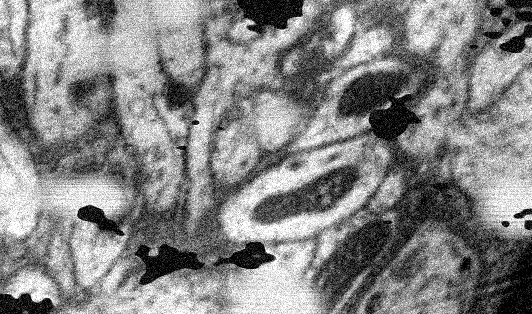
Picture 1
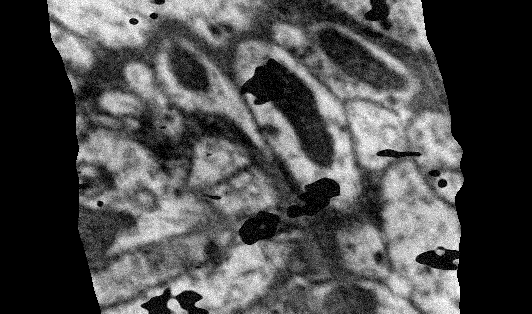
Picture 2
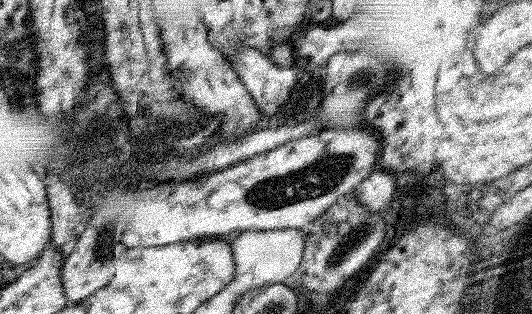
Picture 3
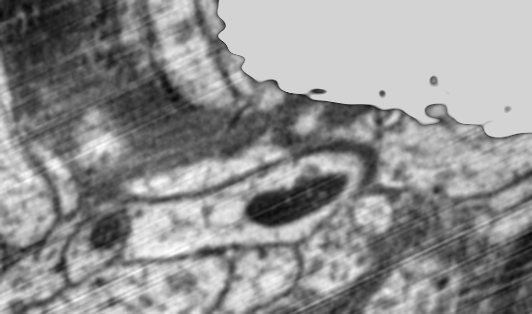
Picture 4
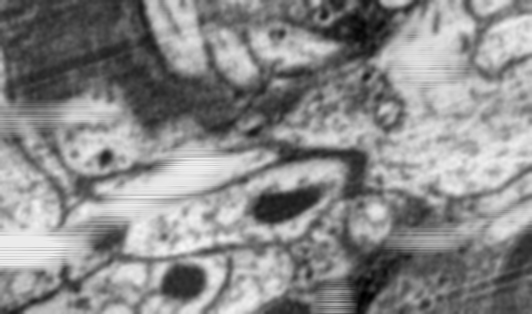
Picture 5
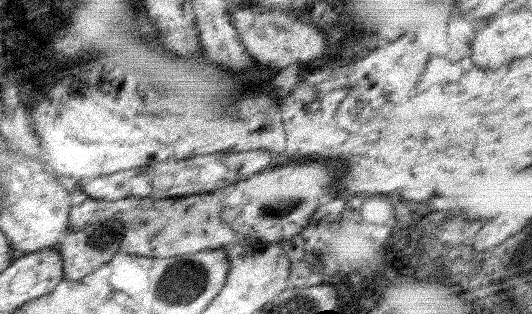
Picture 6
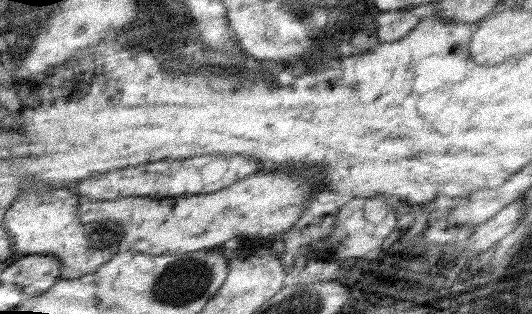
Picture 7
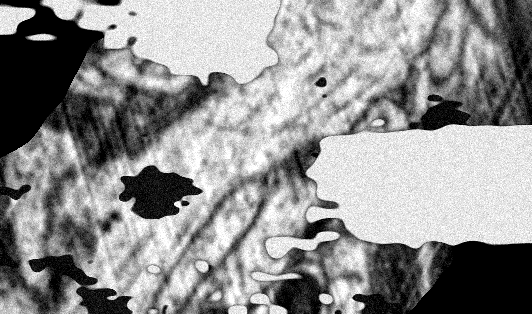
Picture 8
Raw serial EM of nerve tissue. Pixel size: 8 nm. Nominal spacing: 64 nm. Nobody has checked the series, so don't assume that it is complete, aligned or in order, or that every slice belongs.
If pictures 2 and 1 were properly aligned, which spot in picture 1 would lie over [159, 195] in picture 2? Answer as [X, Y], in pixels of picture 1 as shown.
[246, 45]

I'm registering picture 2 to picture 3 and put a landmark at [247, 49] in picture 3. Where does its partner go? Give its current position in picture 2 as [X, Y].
[177, 190]

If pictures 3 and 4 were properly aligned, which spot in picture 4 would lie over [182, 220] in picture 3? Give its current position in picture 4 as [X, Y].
[182, 235]

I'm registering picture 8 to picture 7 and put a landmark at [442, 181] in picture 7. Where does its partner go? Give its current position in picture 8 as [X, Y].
[406, 48]

